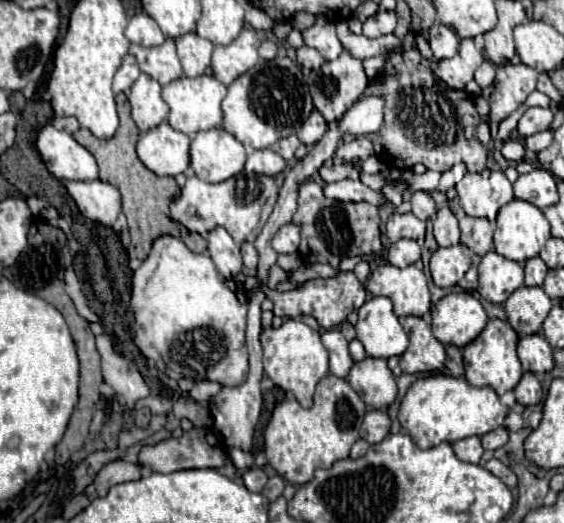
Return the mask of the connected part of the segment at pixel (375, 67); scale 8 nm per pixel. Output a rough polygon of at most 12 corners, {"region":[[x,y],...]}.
{"region":[[370,57],[362,61],[364,73],[370,79],[380,75],[386,57]]}

